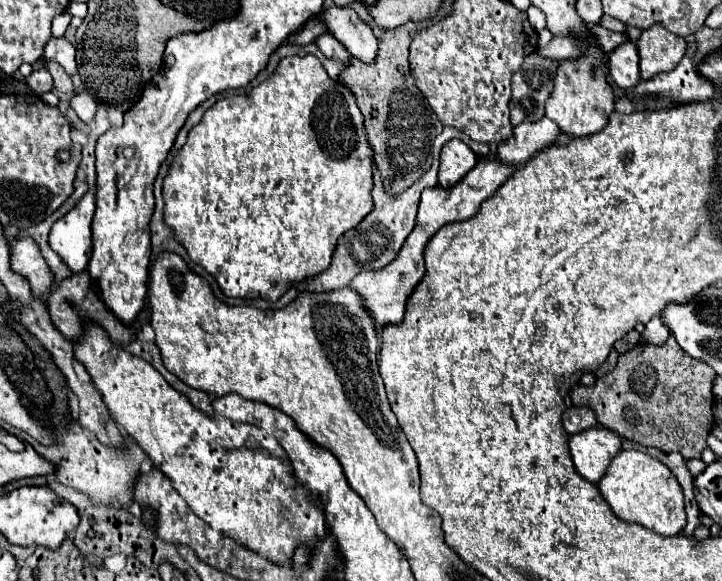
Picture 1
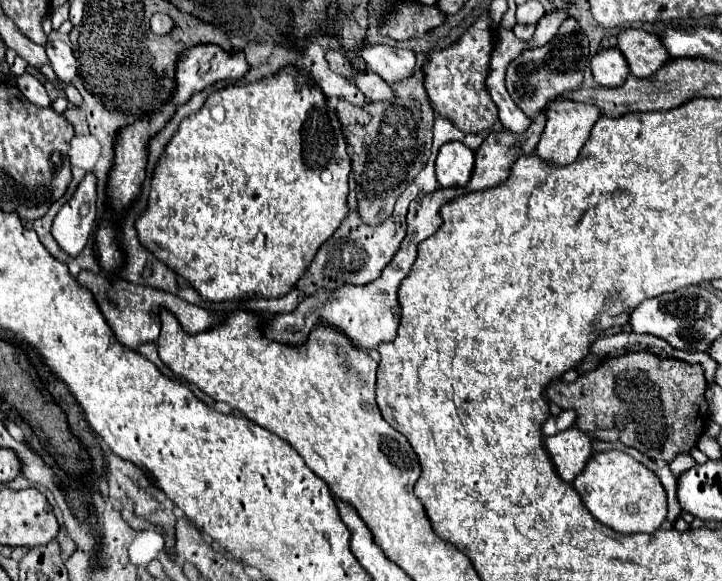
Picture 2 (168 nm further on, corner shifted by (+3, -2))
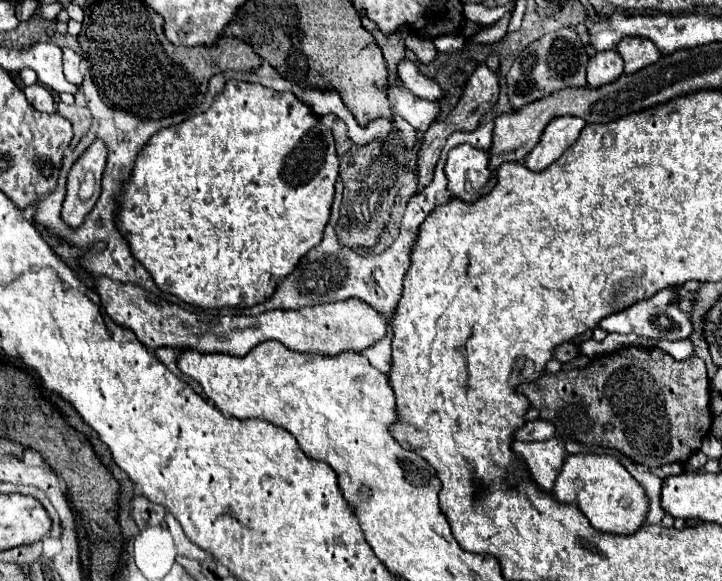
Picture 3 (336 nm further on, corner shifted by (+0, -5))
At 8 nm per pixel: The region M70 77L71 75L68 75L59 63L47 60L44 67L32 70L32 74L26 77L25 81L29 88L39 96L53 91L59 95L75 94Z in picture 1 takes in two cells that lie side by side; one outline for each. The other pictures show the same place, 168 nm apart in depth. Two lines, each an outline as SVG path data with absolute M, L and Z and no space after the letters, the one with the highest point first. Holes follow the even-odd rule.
M47 60L45 63L49 74L53 77L53 90L59 95L75 94L74 85L72 85L71 75L66 73L65 69L55 61Z
M40 67L40 69L32 70L32 74L25 78L29 88L35 94L41 96L42 94L53 92L53 77L49 74L47 67Z

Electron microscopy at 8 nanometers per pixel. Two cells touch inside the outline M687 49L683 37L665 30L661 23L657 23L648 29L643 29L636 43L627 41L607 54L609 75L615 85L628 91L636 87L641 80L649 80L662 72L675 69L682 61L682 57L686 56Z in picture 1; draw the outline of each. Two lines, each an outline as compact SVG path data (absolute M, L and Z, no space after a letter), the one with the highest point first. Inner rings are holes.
M661 23L643 29L636 45L640 57L641 80L672 71L686 56L688 49L683 37L665 30Z
M627 41L607 54L609 75L615 85L628 91L641 82L640 57L636 43Z

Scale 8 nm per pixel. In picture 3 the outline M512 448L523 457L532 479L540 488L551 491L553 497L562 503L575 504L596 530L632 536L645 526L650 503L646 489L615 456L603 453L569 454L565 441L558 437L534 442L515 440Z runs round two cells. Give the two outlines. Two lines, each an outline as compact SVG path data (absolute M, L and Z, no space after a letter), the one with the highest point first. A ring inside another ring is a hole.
M558 437L534 442L515 440L512 448L523 457L536 484L551 491L564 467L564 461L568 459L565 441Z
M569 454L551 493L562 503L575 504L602 533L632 536L645 526L648 517L650 500L644 485L610 454Z

